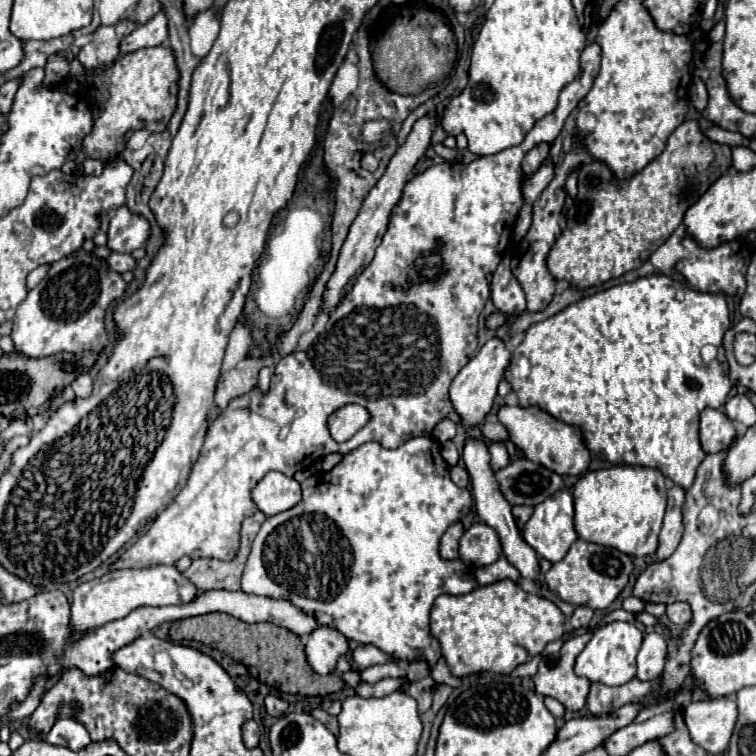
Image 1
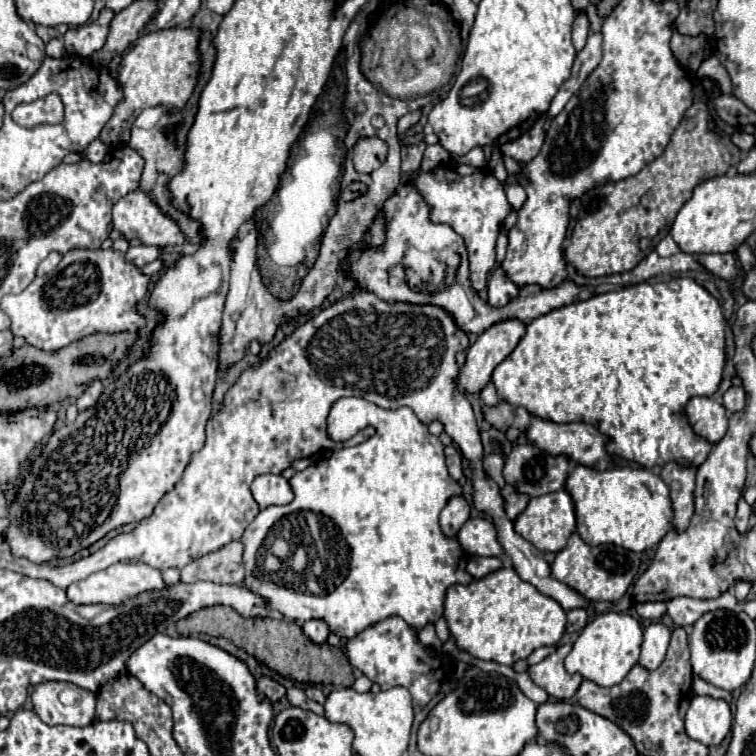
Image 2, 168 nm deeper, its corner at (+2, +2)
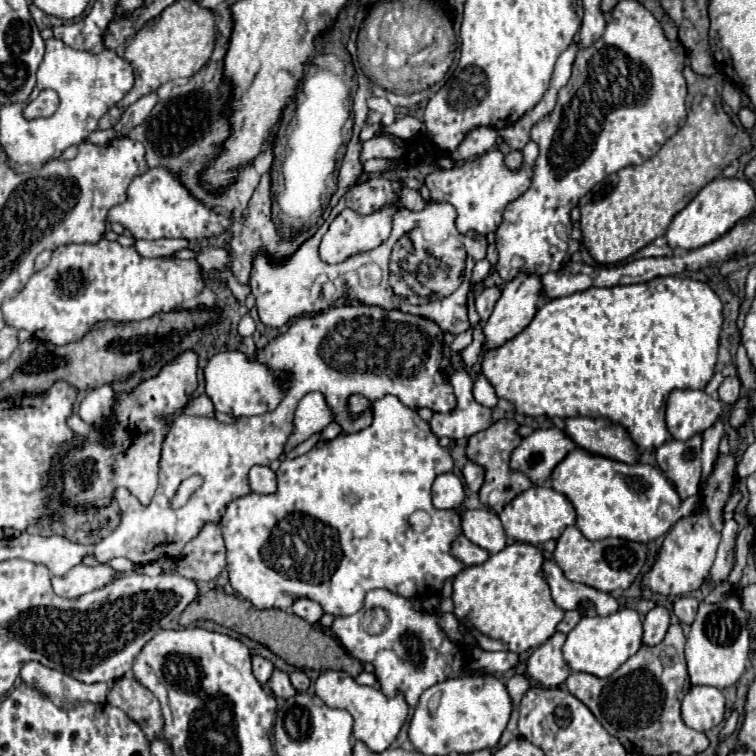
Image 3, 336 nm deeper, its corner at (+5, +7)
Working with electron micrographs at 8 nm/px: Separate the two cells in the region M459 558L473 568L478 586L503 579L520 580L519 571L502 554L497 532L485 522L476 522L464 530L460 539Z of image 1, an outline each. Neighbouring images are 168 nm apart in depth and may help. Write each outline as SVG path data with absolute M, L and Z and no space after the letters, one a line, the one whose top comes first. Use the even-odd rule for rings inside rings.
M476 522L464 530L460 539L459 558L471 568L491 565L501 558L502 546L493 527Z
M504 556L491 565L479 566L473 570L478 586L489 585L503 579L512 579L512 581L518 582L521 577L519 571Z

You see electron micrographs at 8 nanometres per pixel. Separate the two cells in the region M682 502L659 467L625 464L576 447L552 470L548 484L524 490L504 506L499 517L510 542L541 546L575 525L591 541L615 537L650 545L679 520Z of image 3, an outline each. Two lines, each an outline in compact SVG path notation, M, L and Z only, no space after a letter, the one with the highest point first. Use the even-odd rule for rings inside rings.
M576 447L552 470L549 483L570 500L576 511L575 526L591 541L615 537L650 545L680 517L683 500L659 467L650 464L625 464Z
M550 483L531 486L512 499L499 514L508 541L526 542L541 546L545 542L558 539L568 526L575 525L576 511L564 494L556 492Z

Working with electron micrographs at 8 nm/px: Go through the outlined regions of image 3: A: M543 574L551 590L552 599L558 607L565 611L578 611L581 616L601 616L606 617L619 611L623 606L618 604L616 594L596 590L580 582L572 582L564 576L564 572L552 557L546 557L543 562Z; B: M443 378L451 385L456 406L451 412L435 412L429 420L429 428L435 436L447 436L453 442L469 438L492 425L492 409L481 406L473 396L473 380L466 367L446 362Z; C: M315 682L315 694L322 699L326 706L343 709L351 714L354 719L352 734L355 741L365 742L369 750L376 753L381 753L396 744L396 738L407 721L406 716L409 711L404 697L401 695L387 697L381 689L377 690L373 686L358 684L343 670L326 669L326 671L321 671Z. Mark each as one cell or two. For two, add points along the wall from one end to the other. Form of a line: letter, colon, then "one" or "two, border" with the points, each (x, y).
A: one
B: one
C: one

